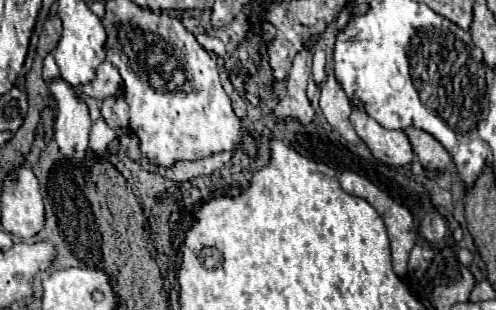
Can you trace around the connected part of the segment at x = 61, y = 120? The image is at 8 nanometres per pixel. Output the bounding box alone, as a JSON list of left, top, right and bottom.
[47,77,93,161]

